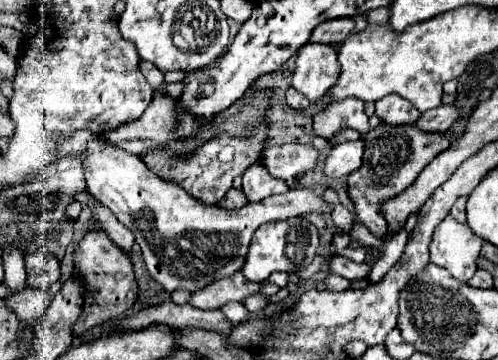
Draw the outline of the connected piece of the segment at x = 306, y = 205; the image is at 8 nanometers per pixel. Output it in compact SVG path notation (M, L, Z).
M80 130L70 138L62 138L56 144L56 156L84 158L84 178L88 190L104 206L108 206L130 232L134 232L152 278L168 292L176 288L196 292L220 278L238 272L244 264L252 234L258 226L262 226L262 222L290 220L294 216L318 212L334 233L336 230L331 217L332 206L308 188L268 196L238 210L226 210L220 206L202 204L180 190L180 186L160 180L136 154L112 146L100 134Z

